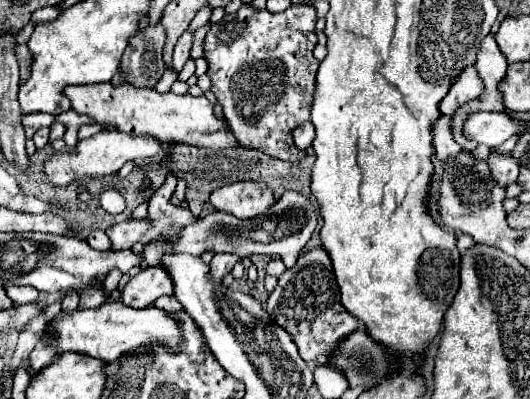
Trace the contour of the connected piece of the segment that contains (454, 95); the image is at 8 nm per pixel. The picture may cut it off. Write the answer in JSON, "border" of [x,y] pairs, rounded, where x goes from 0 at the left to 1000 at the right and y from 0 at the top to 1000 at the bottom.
{"border":[[[894,163],[879,168],[879,173],[864,188],[864,198],[857,198],[849,228],[845,228],[842,243],[834,248],[834,258],[830,258],[830,283],[853,293],[853,283],[857,283],[860,268],[883,258],[887,248],[898,248],[898,243],[909,233],[909,223],[913,223],[913,213],[909,213],[909,198],[906,198],[898,168],[894,168]]]}

